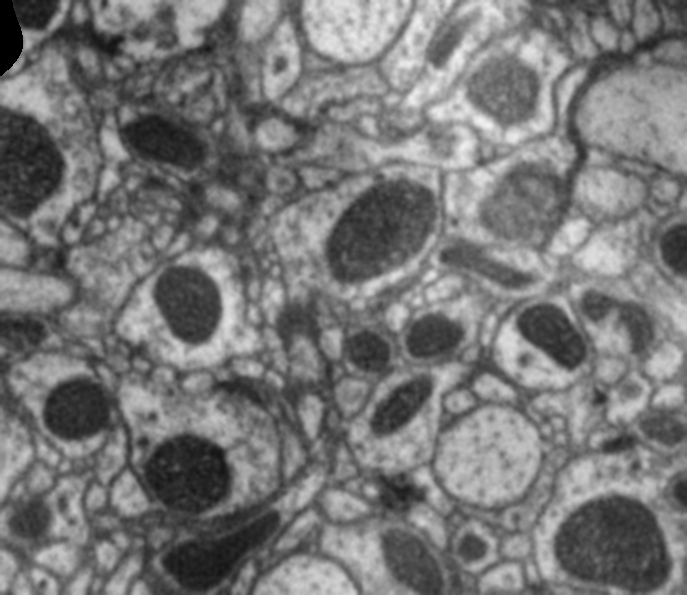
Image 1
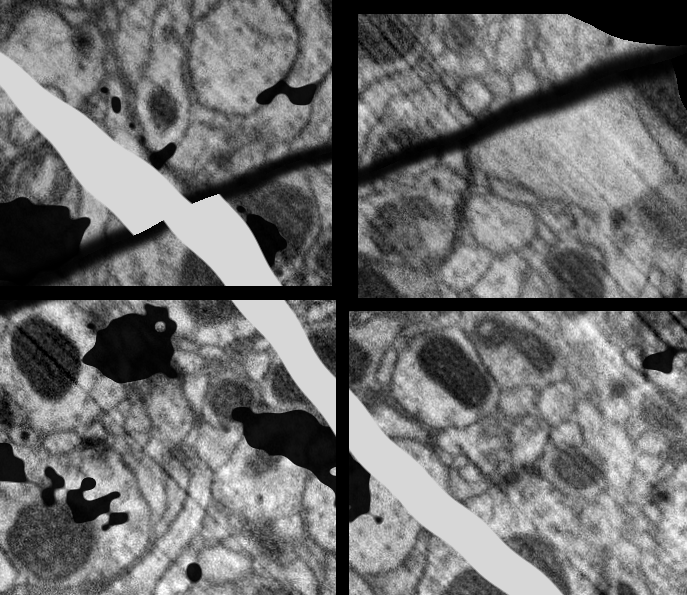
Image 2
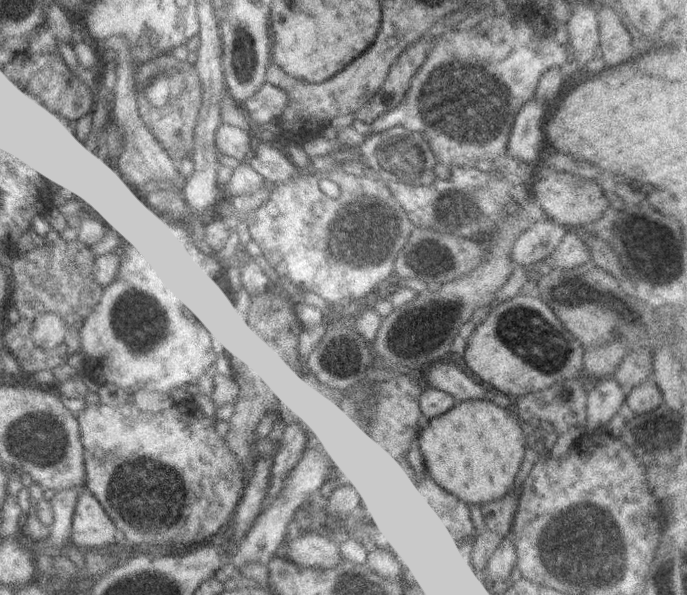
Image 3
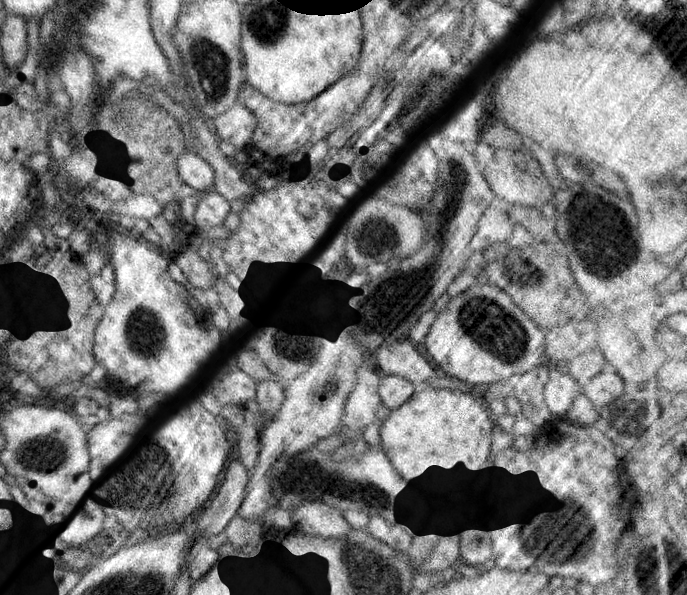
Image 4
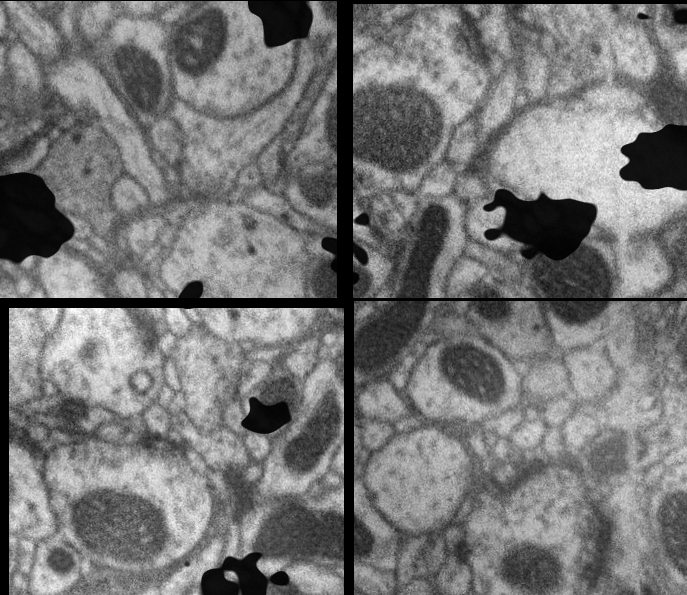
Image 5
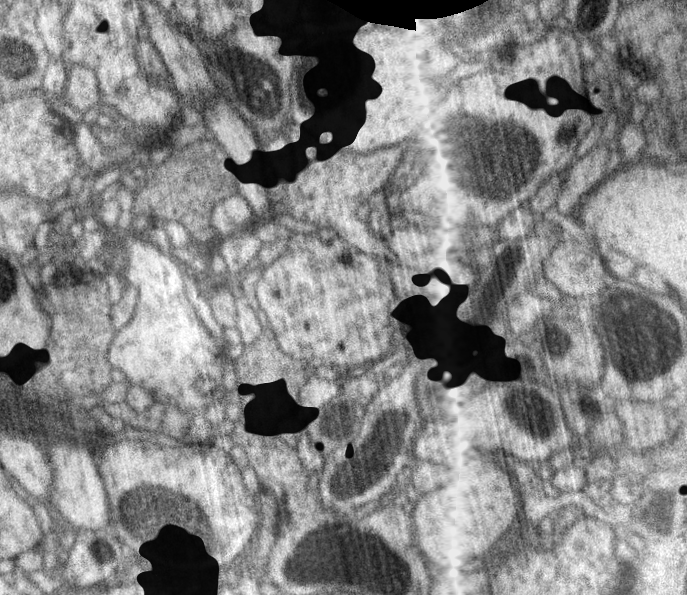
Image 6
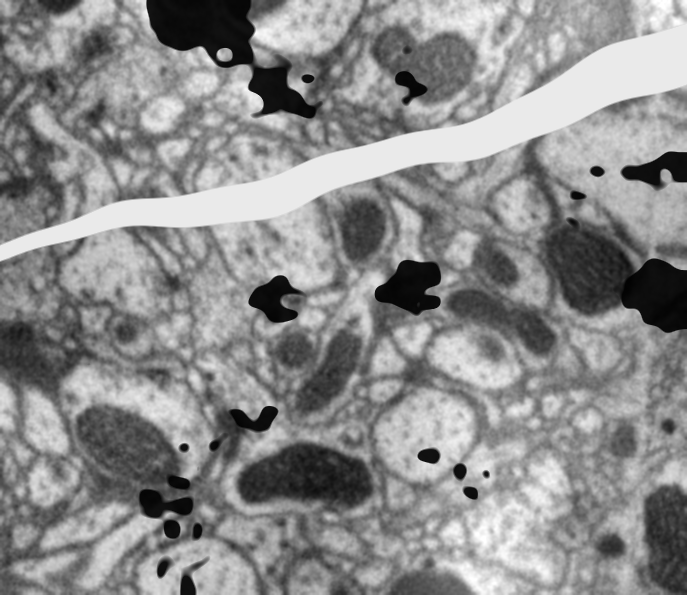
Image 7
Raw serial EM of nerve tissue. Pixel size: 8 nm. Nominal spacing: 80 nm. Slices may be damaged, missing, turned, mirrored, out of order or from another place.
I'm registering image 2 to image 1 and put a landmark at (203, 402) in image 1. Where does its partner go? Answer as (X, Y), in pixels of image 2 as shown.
(66, 467)

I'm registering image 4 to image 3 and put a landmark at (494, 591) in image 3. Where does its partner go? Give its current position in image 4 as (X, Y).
(466, 586)

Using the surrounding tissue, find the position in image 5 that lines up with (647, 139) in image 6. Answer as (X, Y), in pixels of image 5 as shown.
(546, 84)

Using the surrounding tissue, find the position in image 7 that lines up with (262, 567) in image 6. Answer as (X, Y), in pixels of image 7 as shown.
(222, 490)

